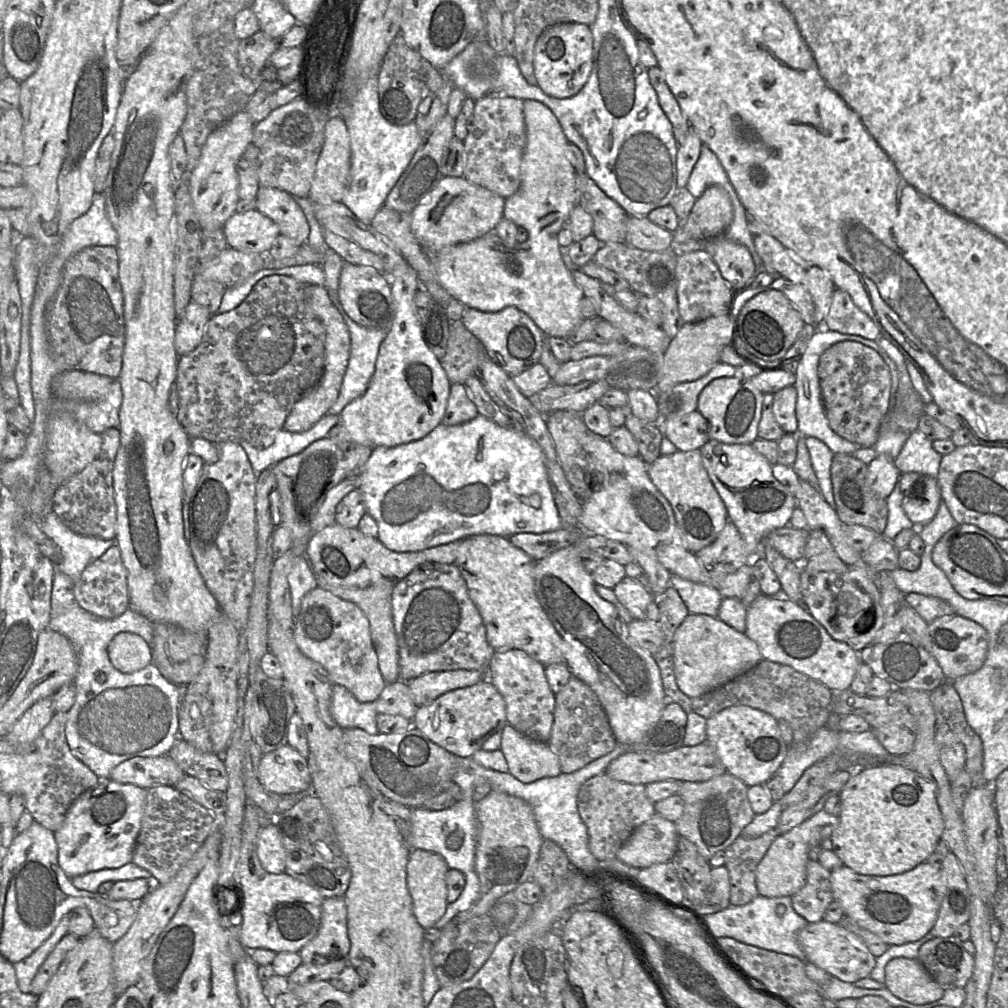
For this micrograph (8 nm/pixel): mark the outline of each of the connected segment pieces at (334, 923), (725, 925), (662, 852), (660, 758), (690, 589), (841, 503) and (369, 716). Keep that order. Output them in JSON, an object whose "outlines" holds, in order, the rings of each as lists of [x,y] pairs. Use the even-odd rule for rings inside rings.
{"outlines":[[[[324,898],[319,930],[299,951],[302,962],[325,964],[341,958],[347,959],[350,946],[345,898]]],[[[757,895],[745,905],[730,905],[720,912],[703,916],[703,921],[711,934],[717,939],[730,937],[744,944],[796,957],[804,963],[808,961],[797,940],[798,931],[806,926],[808,922],[795,912],[791,897],[766,898]],[[778,905],[786,907],[786,913],[781,918],[776,914]]],[[[655,814],[632,832],[616,859],[640,870],[667,863],[677,851],[678,838],[675,824]]],[[[707,741],[696,746],[682,746],[666,753],[635,752],[628,750],[613,760],[605,773],[610,778],[629,784],[647,786],[653,782],[703,782],[725,773],[713,746]]],[[[675,574],[670,575],[670,586],[676,589],[690,614],[717,617],[723,597],[716,589]]],[[[835,453],[831,463],[831,480],[835,511],[839,519],[846,525],[859,525],[875,531],[883,537],[888,518],[888,507],[885,498],[875,494],[867,486],[866,475],[868,465],[850,454]]],[[[334,684],[331,714],[342,728],[359,728],[369,734],[377,734],[377,716],[374,702],[360,702],[344,686]]]]}

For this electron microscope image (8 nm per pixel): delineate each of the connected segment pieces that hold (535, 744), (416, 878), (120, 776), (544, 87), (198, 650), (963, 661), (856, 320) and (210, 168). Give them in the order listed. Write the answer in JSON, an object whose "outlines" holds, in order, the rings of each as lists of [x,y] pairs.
{"outlines":[[[[509,723],[501,731],[501,748],[509,772],[523,783],[562,773],[560,761],[548,742],[531,739]]],[[[424,849],[411,850],[407,865],[407,885],[414,915],[424,929],[434,926],[447,909],[448,870],[440,854]]],[[[168,755],[157,757],[133,757],[117,765],[109,779],[134,784],[148,789],[157,785],[175,786],[186,774]]],[[[562,23],[547,28],[534,48],[536,85],[547,95],[558,99],[576,95],[586,84],[593,64],[593,36],[582,23]]],[[[156,622],[153,623],[154,638],[150,645],[152,663],[170,682],[178,686],[191,684],[203,669],[206,661],[208,634],[203,631],[193,631],[180,626]]],[[[954,614],[927,624],[922,647],[934,657],[946,680],[953,681],[978,671],[984,665],[988,653],[988,635],[978,623]]],[[[837,288],[833,293],[824,328],[842,334],[859,335],[870,340],[876,340],[881,335],[876,324],[855,305],[850,295]]],[[[242,110],[214,129],[202,147],[199,161],[188,173],[193,206],[202,229],[223,228],[239,200],[236,163],[252,140],[256,123]]]]}

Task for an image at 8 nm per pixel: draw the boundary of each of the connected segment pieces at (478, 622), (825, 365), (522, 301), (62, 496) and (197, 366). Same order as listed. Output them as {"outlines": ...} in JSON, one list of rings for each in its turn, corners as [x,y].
{"outlines":[[[[425,563],[397,582],[392,593],[392,616],[398,642],[400,680],[410,681],[433,671],[467,669],[487,672],[496,650],[487,641],[481,614],[471,600],[466,581],[456,564]]],[[[840,341],[827,348],[819,358],[818,377],[826,416],[831,429],[860,448],[873,447],[880,426],[891,409],[891,374],[887,364],[872,348],[855,341]]],[[[523,100],[523,106],[526,145],[520,167],[521,183],[519,189],[505,200],[503,217],[525,228],[527,240],[508,248],[496,232],[491,231],[472,241],[447,246],[435,253],[437,276],[442,287],[465,307],[482,312],[498,312],[514,306],[526,313],[545,336],[567,338],[583,320],[580,302],[584,293],[575,283],[572,270],[563,261],[558,234],[579,202],[577,173],[569,160],[569,141],[552,111],[536,100]]],[[[118,428],[100,433],[100,452],[83,471],[58,486],[52,498],[52,510],[63,524],[76,534],[106,540],[116,538],[116,504],[114,499],[113,469],[120,444]]],[[[272,275],[260,279],[238,307],[227,313],[214,314],[204,330],[199,345],[190,353],[178,357],[174,382],[179,397],[177,419],[190,438],[203,438],[213,443],[240,444],[247,441],[257,449],[266,449],[273,443],[276,433],[283,428],[295,402],[318,384],[324,372],[326,334],[323,324],[306,301],[305,287],[304,283],[285,275]]]]}

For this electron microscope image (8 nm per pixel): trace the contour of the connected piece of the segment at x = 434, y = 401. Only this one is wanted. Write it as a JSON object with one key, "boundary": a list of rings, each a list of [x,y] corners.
{"boundary":[[[405,262],[396,266],[391,274],[383,276],[391,285],[395,316],[380,345],[375,372],[366,392],[339,414],[339,424],[345,427],[351,438],[372,448],[395,447],[428,435],[443,421],[452,384],[422,337],[414,305],[419,288],[416,271]]]}

